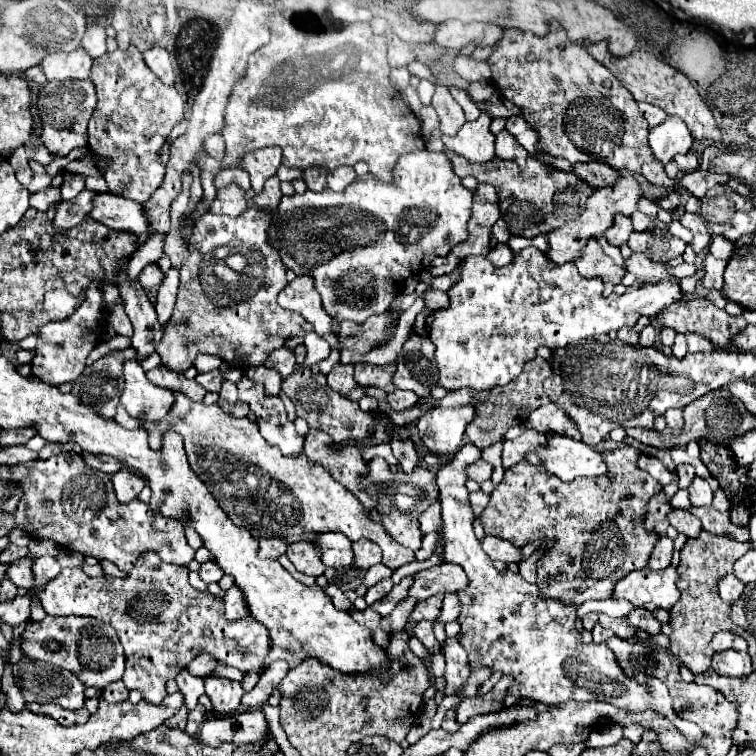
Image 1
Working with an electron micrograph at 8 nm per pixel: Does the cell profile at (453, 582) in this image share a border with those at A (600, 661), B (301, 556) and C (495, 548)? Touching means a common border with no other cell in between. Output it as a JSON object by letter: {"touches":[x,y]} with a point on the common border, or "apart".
{"A":{"touches":[463,572]},"B":"apart","C":"apart"}

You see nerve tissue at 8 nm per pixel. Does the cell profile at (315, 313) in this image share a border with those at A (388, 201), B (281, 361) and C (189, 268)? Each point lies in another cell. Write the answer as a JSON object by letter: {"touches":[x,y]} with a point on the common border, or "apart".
{"A":{"touches":[319,294]},"B":"apart","C":{"touches":[291,309]}}

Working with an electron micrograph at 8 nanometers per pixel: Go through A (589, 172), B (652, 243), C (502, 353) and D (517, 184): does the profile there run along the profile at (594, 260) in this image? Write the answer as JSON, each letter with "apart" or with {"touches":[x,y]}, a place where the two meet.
{"A":"apart","B":"apart","C":{"touches":[592,277]},"D":"apart"}

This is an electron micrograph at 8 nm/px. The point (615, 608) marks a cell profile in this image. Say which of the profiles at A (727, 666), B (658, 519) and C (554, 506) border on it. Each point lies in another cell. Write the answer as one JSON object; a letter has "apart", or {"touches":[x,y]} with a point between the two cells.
{"A":"apart","B":"apart","C":{"touches":[595,599]}}

